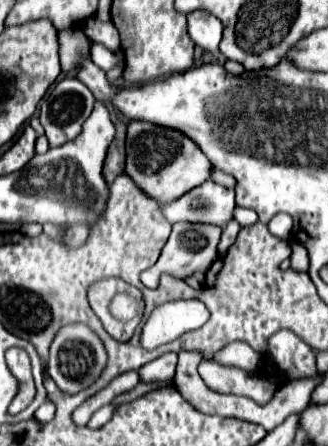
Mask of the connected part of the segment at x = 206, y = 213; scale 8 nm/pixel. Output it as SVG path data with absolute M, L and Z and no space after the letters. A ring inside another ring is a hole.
M213 181L191 189L173 203L161 205L161 213L171 225L179 221L189 221L225 227L225 223L233 219L233 209L235 191Z

